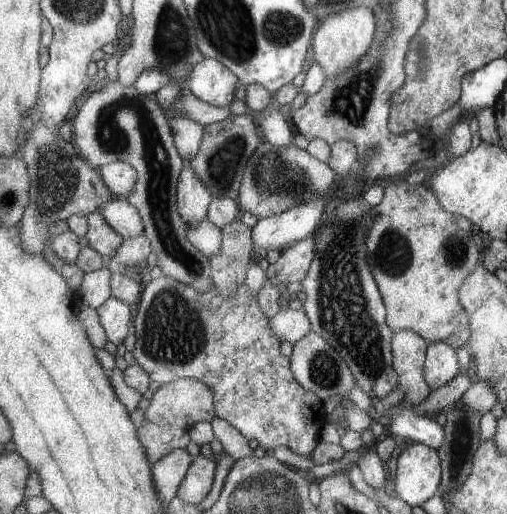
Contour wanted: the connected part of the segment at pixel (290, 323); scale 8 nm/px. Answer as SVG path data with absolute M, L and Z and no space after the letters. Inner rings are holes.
M285 304L269 321L271 329L280 337L280 340L293 345L313 330L310 317L304 308L292 310Z

